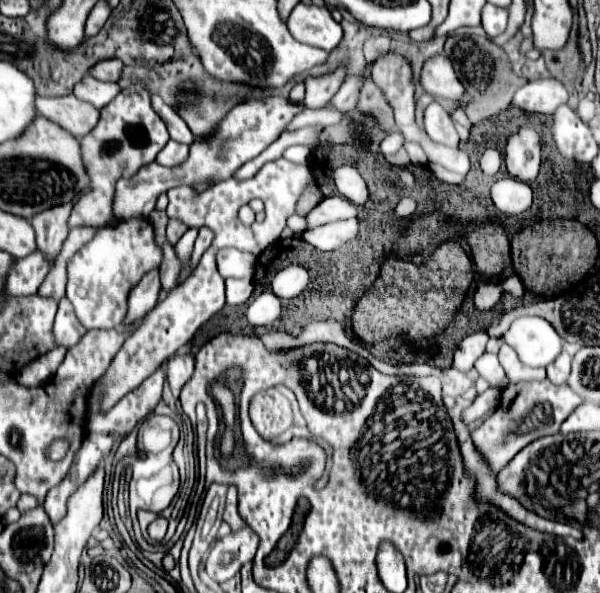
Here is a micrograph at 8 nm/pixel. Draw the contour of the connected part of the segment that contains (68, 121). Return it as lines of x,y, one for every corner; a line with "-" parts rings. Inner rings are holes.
73,94
61,98
37,98
37,110
41,116
61,124
65,130
73,132
73,136
83,138
89,134
99,122
99,110
93,104
75,98

